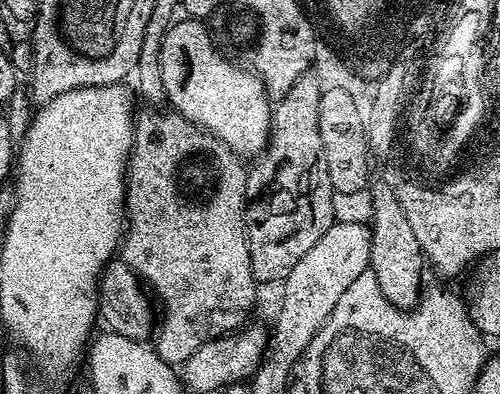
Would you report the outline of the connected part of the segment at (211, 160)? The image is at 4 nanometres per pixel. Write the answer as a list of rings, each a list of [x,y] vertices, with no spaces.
[[[147,107],[144,111],[146,112],[139,111],[134,118],[134,145],[130,148],[130,163],[126,166],[128,227],[125,229],[120,245],[120,259],[138,275],[139,280],[148,285],[149,291],[153,293],[160,305],[160,319],[157,321],[156,335],[152,340],[154,351],[160,358],[164,358],[164,362],[168,362],[172,366],[181,366],[188,358],[192,358],[192,354],[196,354],[196,350],[200,350],[200,346],[204,346],[209,340],[218,340],[222,336],[229,336],[230,333],[239,331],[249,321],[246,319],[249,318],[250,311],[254,308],[254,299],[258,296],[259,285],[252,274],[248,242],[246,241],[246,206],[248,203],[246,177],[248,168],[247,165],[242,165],[245,164],[243,157],[235,154],[224,141],[215,138],[211,132],[205,132],[203,128],[196,126],[180,113],[152,107]]]

